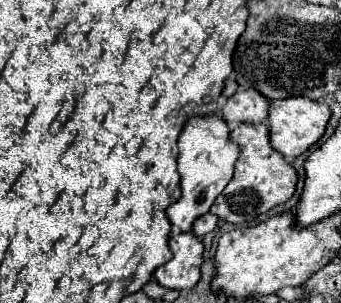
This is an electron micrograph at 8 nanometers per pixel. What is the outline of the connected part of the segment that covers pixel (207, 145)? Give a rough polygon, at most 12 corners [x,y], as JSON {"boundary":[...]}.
{"boundary":[[216,115],[178,139],[182,195],[166,209],[192,231],[230,183],[240,151]]}

